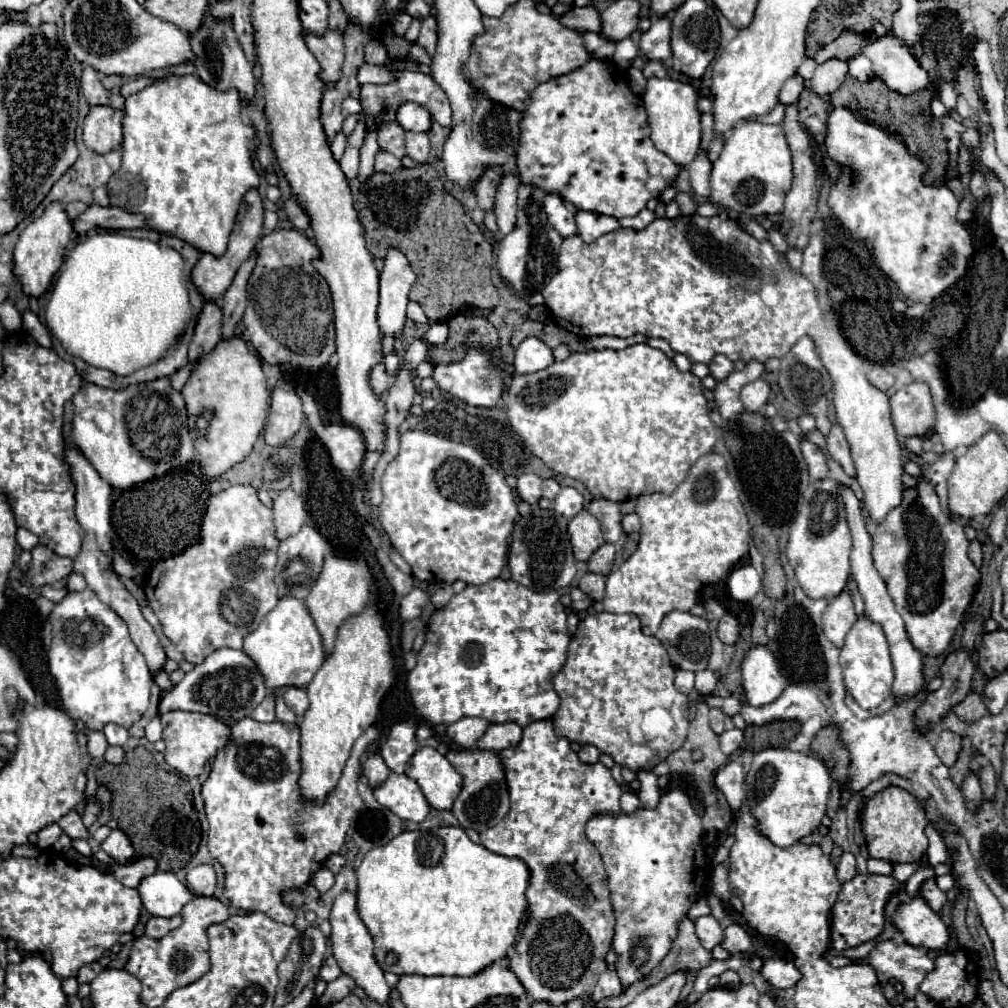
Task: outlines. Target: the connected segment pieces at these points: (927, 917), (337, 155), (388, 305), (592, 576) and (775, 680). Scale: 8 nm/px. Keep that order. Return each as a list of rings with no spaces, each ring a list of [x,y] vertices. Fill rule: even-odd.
[[[912,897],[910,903],[900,903],[892,915],[892,923],[910,945],[936,951],[948,947],[950,929],[922,897]]]
[[[338,133],[330,149],[332,149],[332,157],[334,157],[334,161],[340,161],[342,155],[344,155],[344,151],[346,151],[346,135],[344,135],[344,133]]]
[[[390,247],[384,257],[384,269],[380,273],[380,305],[378,323],[384,335],[398,337],[406,321],[408,293],[416,281],[416,275],[406,261],[406,255],[398,247]]]
[[[586,573],[580,579],[580,583],[578,583],[578,587],[586,595],[590,595],[594,601],[602,601],[602,597],[604,597],[604,585],[606,585],[606,577],[600,575],[600,573]]]
[[[754,645],[742,661],[742,687],[746,701],[754,707],[766,705],[774,701],[786,685],[788,681],[772,651],[766,645]]]

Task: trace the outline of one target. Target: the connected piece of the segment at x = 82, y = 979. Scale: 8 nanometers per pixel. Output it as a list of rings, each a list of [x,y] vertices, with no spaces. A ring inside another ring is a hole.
[[[90,963],[90,965],[84,965],[80,971],[78,971],[78,983],[92,983],[96,979],[96,975],[102,971],[104,967],[100,963]]]

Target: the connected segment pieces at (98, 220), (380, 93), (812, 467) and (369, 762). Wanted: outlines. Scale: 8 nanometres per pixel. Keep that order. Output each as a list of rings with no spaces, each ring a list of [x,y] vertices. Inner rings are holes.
[[[90,205],[84,213],[80,213],[72,221],[72,227],[78,235],[86,235],[90,229],[96,229],[96,227],[102,227],[102,229],[136,229],[136,227],[144,227],[144,217],[126,213],[124,209],[116,209],[116,207]]]
[[[398,71],[394,75],[396,75],[396,81],[390,83],[390,85],[362,85],[360,103],[362,103],[362,109],[370,115],[368,123],[374,121],[374,117],[378,115],[382,105],[390,107],[390,113],[386,113],[386,119],[384,119],[384,125],[386,125],[388,121],[394,121],[394,117],[396,117],[394,113],[404,101],[414,101],[414,103],[420,103],[422,107],[426,107],[432,113],[432,119],[438,121],[442,127],[452,129],[452,107],[450,107],[450,101],[446,97],[446,93],[442,93],[442,89],[434,83],[434,79],[430,75],[412,73],[412,71]]]
[[[804,437],[804,439],[800,441],[800,449],[802,449],[804,461],[806,461],[806,465],[808,465],[810,479],[812,479],[812,481],[818,481],[818,479],[828,477],[828,465],[826,465],[826,459],[824,459],[824,453],[820,451],[820,447]]]
[[[370,755],[366,761],[364,761],[364,775],[368,777],[370,781],[370,787],[376,789],[378,785],[382,785],[382,781],[386,781],[386,777],[390,775],[384,759],[380,755]]]

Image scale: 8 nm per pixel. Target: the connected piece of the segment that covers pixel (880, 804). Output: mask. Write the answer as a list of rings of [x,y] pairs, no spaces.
[[[888,787],[880,791],[864,807],[862,823],[864,823],[866,841],[868,841],[868,851],[874,859],[882,859],[888,863],[910,863],[910,861],[918,861],[928,847],[924,829],[930,821],[926,817],[924,805],[906,789]]]

